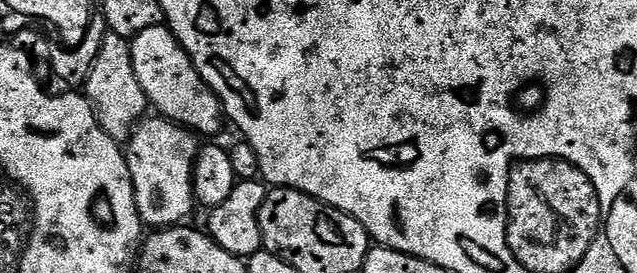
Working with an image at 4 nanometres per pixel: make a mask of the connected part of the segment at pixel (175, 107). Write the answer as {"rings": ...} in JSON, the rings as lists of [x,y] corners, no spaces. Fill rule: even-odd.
{"rings":[[[168,26],[143,29],[143,33],[132,36],[131,65],[135,65],[135,77],[139,77],[139,85],[143,85],[143,93],[149,98],[152,110],[158,116],[170,119],[172,123],[201,137],[217,135],[227,127],[224,105],[205,84],[191,57]]]}

